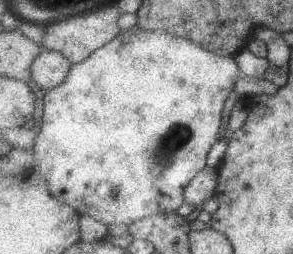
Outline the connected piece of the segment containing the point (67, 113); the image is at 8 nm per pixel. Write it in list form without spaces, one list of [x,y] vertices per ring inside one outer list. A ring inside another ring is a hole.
[[[134,26],[121,34],[109,44],[95,51],[88,59],[74,64],[68,77],[62,85],[45,92],[43,98],[42,124],[34,146],[34,163],[32,174],[35,178],[43,178],[49,184],[50,192],[55,197],[73,205],[81,215],[87,214],[105,224],[133,224],[145,216],[155,216],[163,213],[177,214],[177,208],[185,202],[185,191],[188,184],[207,166],[207,154],[213,144],[222,138],[223,104],[227,102],[231,90],[235,88],[243,76],[241,67],[234,56],[224,57],[213,53],[195,41],[173,33],[158,30],[143,30]]]

